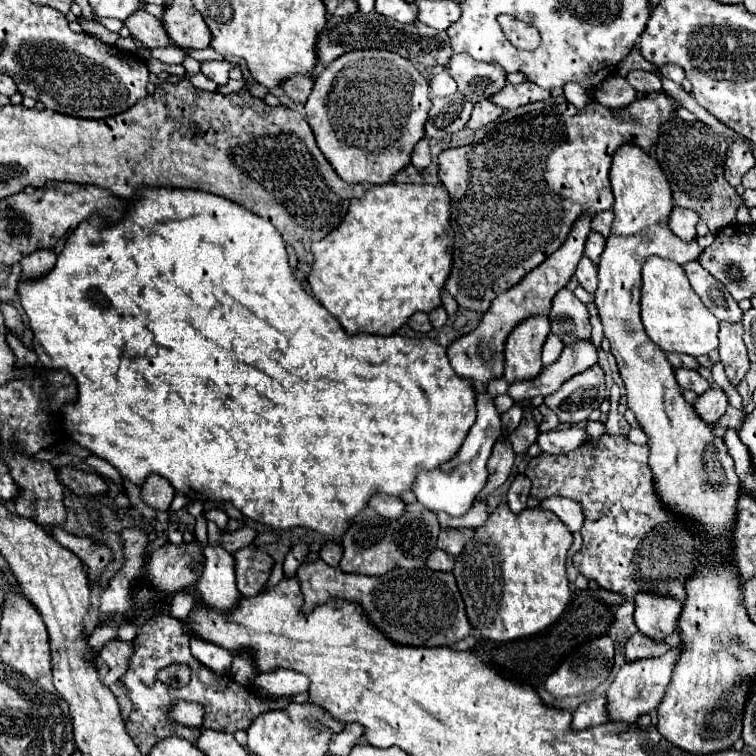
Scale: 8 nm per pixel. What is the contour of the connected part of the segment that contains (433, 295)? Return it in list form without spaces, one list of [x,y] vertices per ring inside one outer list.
[[[380,184],[380,186],[372,186],[362,198],[354,198],[350,200],[350,208],[348,214],[344,216],[342,224],[332,230],[326,238],[318,240],[312,244],[312,254],[314,254],[314,264],[312,270],[306,274],[310,290],[314,294],[314,298],[342,324],[342,328],[346,330],[346,334],[356,334],[362,330],[370,330],[372,334],[382,334],[382,336],[390,336],[394,334],[400,326],[404,326],[408,322],[408,318],[414,312],[430,312],[432,308],[436,308],[440,304],[440,290],[450,274],[450,264],[452,264],[452,248],[450,248],[450,212],[448,212],[448,194],[446,190],[438,184],[438,186],[428,186],[428,184]]]

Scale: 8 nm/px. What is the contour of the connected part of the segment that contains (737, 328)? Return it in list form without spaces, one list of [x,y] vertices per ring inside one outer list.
[[[720,322],[718,352],[720,352],[720,362],[724,364],[726,376],[732,382],[732,386],[736,386],[750,368],[750,360],[748,360],[746,346],[742,342],[742,334],[744,334],[744,328],[740,322],[736,324]]]

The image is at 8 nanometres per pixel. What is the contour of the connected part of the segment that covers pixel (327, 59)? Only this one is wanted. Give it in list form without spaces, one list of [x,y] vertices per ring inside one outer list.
[[[354,12],[350,16],[332,16],[326,22],[326,28],[318,34],[318,38],[316,38],[316,56],[318,56],[316,70],[326,68],[332,60],[336,60],[338,56],[342,56],[346,52],[364,50],[364,48],[390,50],[390,52],[404,56],[412,64],[424,64],[424,66],[436,66],[436,64],[446,66],[452,56],[448,34],[434,32],[434,28],[422,24],[420,20],[414,20],[414,24],[398,24],[396,20],[390,20],[378,12],[370,12],[370,14]]]

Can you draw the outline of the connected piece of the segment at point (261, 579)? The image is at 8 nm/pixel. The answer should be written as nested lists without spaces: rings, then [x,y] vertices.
[[[246,546],[234,554],[236,560],[236,584],[242,596],[256,596],[264,588],[270,570],[272,558],[266,550],[258,546]]]

